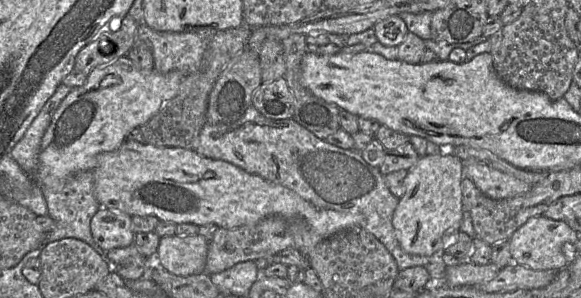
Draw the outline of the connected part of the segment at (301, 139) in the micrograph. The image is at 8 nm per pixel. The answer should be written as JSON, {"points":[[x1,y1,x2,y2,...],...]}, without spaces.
{"points":[[251,104,236,122,206,122,195,151,207,158,229,162,250,174,288,188,319,208,364,215,362,228,387,248,396,260,399,271,442,261,444,251,437,251,431,256,419,256,406,253,401,248,392,224,399,199,390,192,384,175,377,167,369,165,360,152,354,149,342,149,317,138,292,118,266,118]]}

